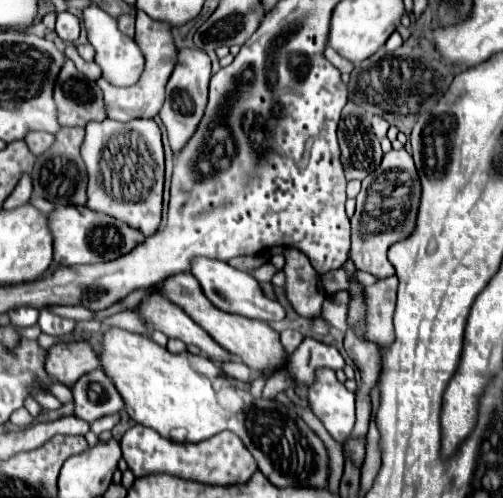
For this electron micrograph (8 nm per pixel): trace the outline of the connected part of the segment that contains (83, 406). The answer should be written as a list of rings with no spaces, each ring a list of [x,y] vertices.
[[[102,368],[84,374],[74,386],[74,414],[86,422],[124,410],[124,400]]]

